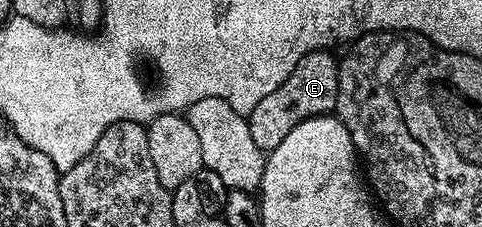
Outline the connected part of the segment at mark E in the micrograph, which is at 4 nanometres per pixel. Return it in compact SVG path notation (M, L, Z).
M330 49L314 50L306 54L297 68L293 68L285 84L281 84L277 92L269 92L269 96L265 96L265 100L261 100L257 108L253 108L247 123L249 132L253 132L257 148L269 152L277 148L277 144L281 144L281 140L285 140L285 136L289 136L289 132L293 132L293 128L301 124L301 120L322 118L334 111L339 83L339 58L331 54L334 53Z

